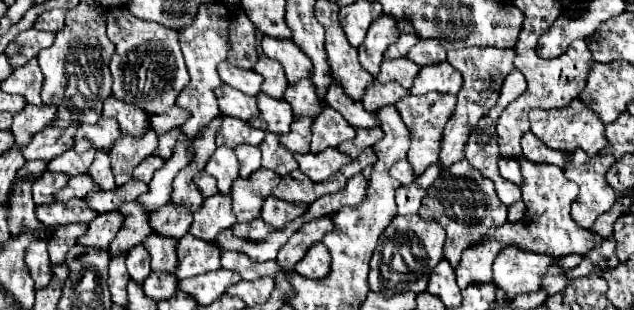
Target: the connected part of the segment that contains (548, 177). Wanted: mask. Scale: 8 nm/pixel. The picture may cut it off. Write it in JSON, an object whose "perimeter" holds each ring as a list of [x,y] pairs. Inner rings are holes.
{"perimeter":[[[524,159],[520,163],[524,185],[520,190],[526,211],[523,218],[516,223],[506,223],[502,227],[494,227],[488,235],[462,253],[462,261],[456,267],[456,281],[460,289],[466,289],[470,283],[488,283],[492,279],[492,263],[500,255],[504,247],[516,245],[522,251],[542,253],[552,257],[564,257],[570,253],[588,253],[596,245],[602,243],[602,237],[590,229],[582,229],[570,217],[570,201],[578,197],[578,185],[564,177],[564,171],[556,165],[536,165]],[[530,191],[530,193],[528,193]]]}

